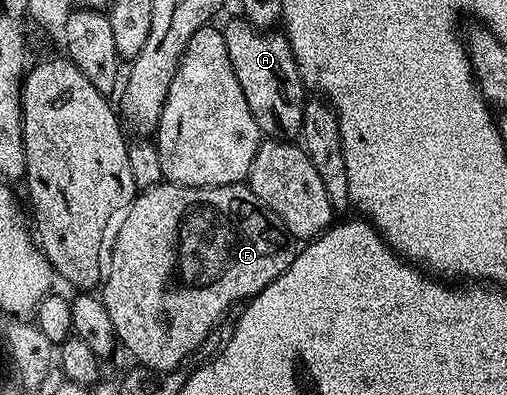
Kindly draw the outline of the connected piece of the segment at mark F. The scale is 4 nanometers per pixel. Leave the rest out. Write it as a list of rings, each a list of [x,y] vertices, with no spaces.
[[[162,180],[157,186],[149,190],[142,190],[128,210],[124,211],[120,219],[121,227],[117,230],[117,235],[113,238],[113,251],[107,254],[107,269],[103,274],[103,285],[99,290],[99,297],[105,301],[107,312],[111,315],[111,324],[117,333],[118,343],[122,347],[129,349],[129,354],[134,358],[134,363],[140,364],[146,370],[154,372],[164,372],[166,370],[176,370],[184,367],[185,357],[196,355],[197,349],[205,343],[206,338],[214,333],[213,325],[224,316],[229,310],[232,302],[238,304],[255,297],[271,280],[283,276],[283,272],[293,262],[295,253],[294,243],[291,241],[288,232],[281,225],[279,216],[251,192],[248,184],[238,184],[236,186],[180,186],[174,182]]]

